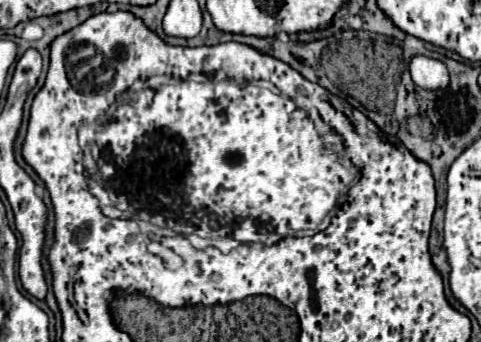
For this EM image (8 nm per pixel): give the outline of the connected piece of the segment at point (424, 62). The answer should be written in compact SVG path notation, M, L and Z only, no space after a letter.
M414 55L408 63L412 81L424 89L442 89L448 85L448 69L442 61L426 55Z

